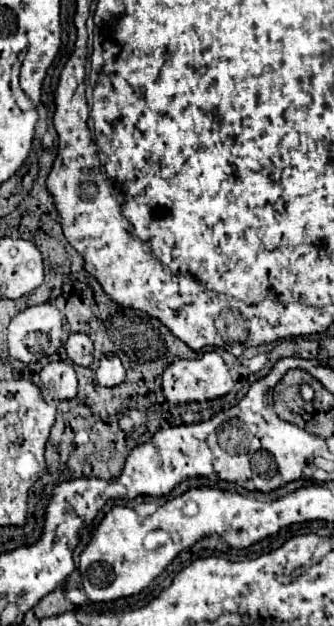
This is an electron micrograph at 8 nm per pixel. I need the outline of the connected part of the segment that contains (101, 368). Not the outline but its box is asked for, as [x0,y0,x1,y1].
[96,355,124,387]

